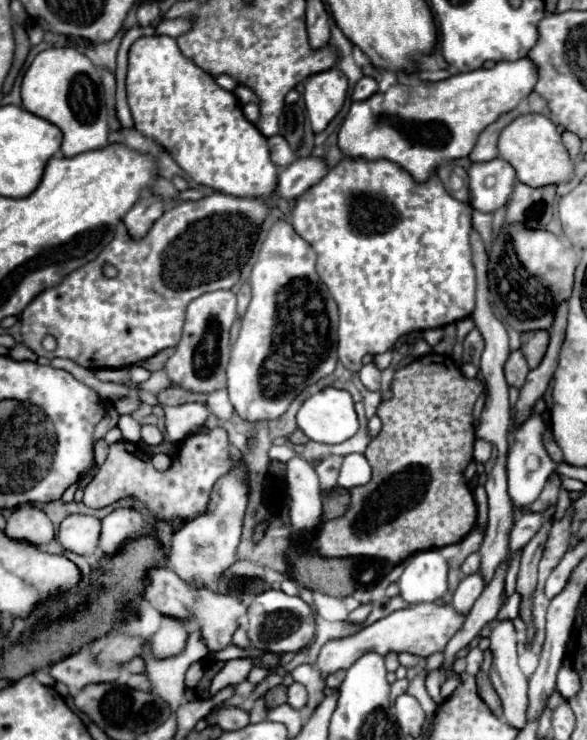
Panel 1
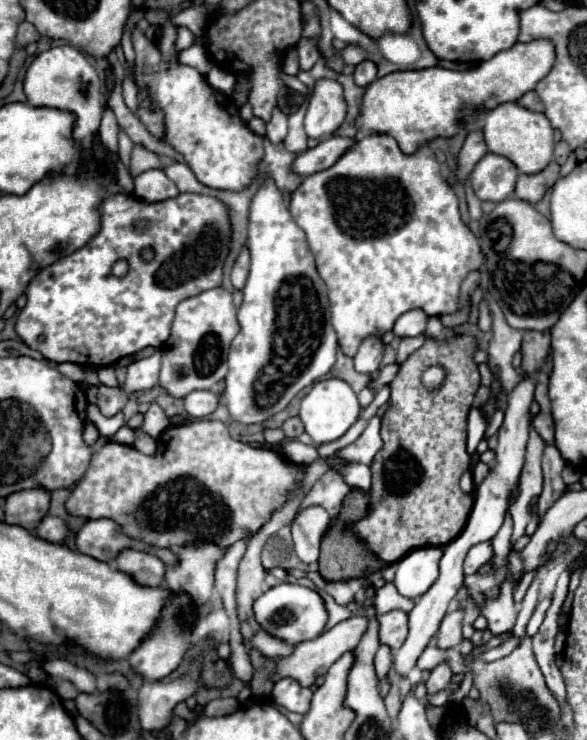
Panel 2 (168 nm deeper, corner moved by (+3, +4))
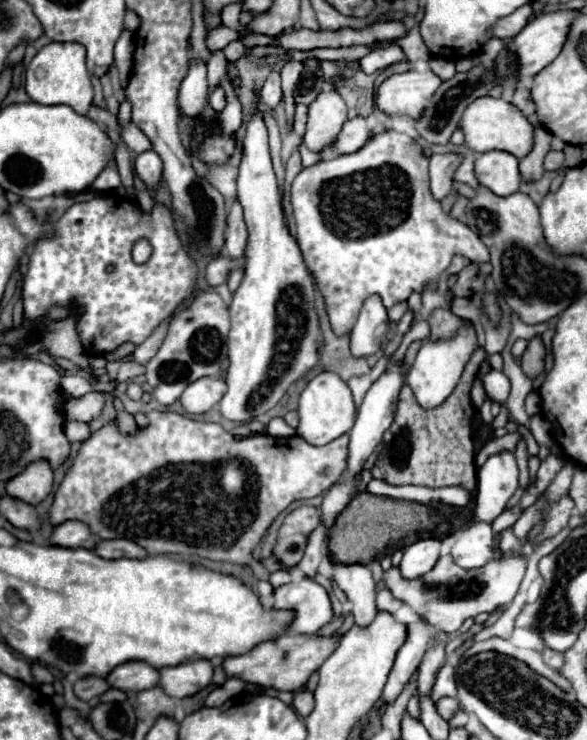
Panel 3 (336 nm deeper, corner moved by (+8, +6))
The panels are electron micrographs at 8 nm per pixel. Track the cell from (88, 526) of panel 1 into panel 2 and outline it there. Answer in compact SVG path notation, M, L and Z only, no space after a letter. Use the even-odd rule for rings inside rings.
M46 515L36 529L36 535L44 541L50 541L50 543L64 543L64 539L70 535L70 529L64 519Z

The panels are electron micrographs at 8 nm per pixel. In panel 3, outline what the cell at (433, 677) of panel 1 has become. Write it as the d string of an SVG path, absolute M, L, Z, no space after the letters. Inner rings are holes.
M443 697L443 699L437 701L437 713L445 721L449 721L457 711L459 711L459 705L457 705L457 699L455 697Z

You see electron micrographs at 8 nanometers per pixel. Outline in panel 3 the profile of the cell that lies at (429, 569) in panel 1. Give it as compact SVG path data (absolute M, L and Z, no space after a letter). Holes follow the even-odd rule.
M439 537L419 539L413 545L409 545L403 559L401 559L401 565L399 565L403 577L413 579L413 577L425 575L437 563L439 551L441 551L441 539Z

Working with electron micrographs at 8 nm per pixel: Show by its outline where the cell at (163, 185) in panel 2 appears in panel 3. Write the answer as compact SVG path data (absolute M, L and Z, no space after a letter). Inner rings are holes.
M149 149L149 151L143 151L137 155L135 159L135 173L147 183L147 185L153 185L159 181L161 173L163 173L163 163L159 159L159 155Z

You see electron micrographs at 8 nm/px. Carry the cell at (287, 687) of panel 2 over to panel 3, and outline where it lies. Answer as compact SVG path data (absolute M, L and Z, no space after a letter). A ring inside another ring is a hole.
M299 691L297 695L295 695L295 701L293 701L293 707L295 707L295 711L305 719L311 711L313 711L313 707L315 707L315 701L313 701L313 693L309 693L309 691Z

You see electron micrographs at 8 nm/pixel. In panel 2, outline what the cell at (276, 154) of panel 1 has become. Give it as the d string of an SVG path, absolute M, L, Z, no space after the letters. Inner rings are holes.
M274 109L270 123L266 125L266 139L274 145L282 143L286 139L288 133L288 123L286 123L286 115L280 109Z

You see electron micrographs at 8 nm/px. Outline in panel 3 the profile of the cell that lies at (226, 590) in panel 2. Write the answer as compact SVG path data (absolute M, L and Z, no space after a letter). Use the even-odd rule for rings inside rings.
M65 521L57 525L49 537L49 545L57 547L69 547L69 549L93 549L99 539L89 533L87 525L81 525L81 521Z

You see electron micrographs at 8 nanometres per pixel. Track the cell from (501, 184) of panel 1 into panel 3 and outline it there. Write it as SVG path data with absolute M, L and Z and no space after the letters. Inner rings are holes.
M487 151L477 155L475 173L481 185L493 189L493 193L503 197L519 191L521 173L517 163L519 159L507 151Z

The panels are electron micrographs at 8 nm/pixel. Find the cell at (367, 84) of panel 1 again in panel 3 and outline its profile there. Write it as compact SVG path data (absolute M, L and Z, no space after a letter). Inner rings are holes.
M399 45L377 47L361 59L361 69L365 73L375 73L377 69L385 69L385 67L397 63L397 61L403 61L403 59L405 59L405 53Z

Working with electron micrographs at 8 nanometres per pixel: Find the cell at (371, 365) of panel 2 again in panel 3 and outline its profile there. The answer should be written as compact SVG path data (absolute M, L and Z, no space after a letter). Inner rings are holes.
M371 295L359 313L351 333L351 351L355 357L367 357L381 349L381 341L389 331L387 309L379 295Z

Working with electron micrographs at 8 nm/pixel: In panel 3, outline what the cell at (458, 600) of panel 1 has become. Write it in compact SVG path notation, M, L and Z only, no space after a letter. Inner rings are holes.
M437 633L437 647L427 651L423 663L419 665L419 679L417 679L417 695L427 697L435 685L439 669L445 665L445 633Z

